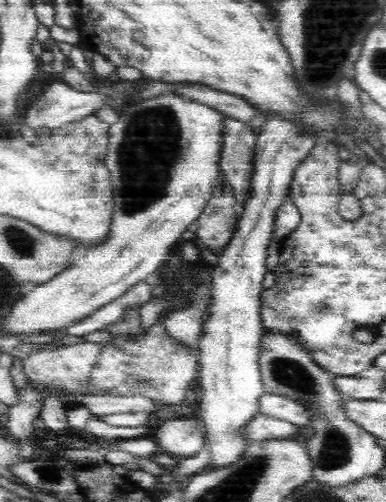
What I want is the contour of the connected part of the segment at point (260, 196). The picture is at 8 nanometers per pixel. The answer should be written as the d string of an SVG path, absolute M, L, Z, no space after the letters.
M268 119L258 134L255 142L254 156L252 156L252 172L248 180L247 196L244 200L244 212L236 220L235 230L230 242L226 245L225 251L219 258L217 267L211 271L211 306L209 308L209 319L205 324L205 333L199 342L199 374L196 378L203 388L200 404L196 414L192 414L204 424L204 432L208 439L210 458L206 470L217 471L239 463L248 452L253 442L246 437L246 430L250 422L260 416L259 400L263 395L262 380L259 369L259 356L262 351L264 329L260 323L260 294L262 294L262 280L264 273L268 271L266 258L268 248L273 240L273 228L278 208L289 200L289 188L294 171L298 165L308 156L310 150L317 142L312 137L298 135L296 131L284 124Z

